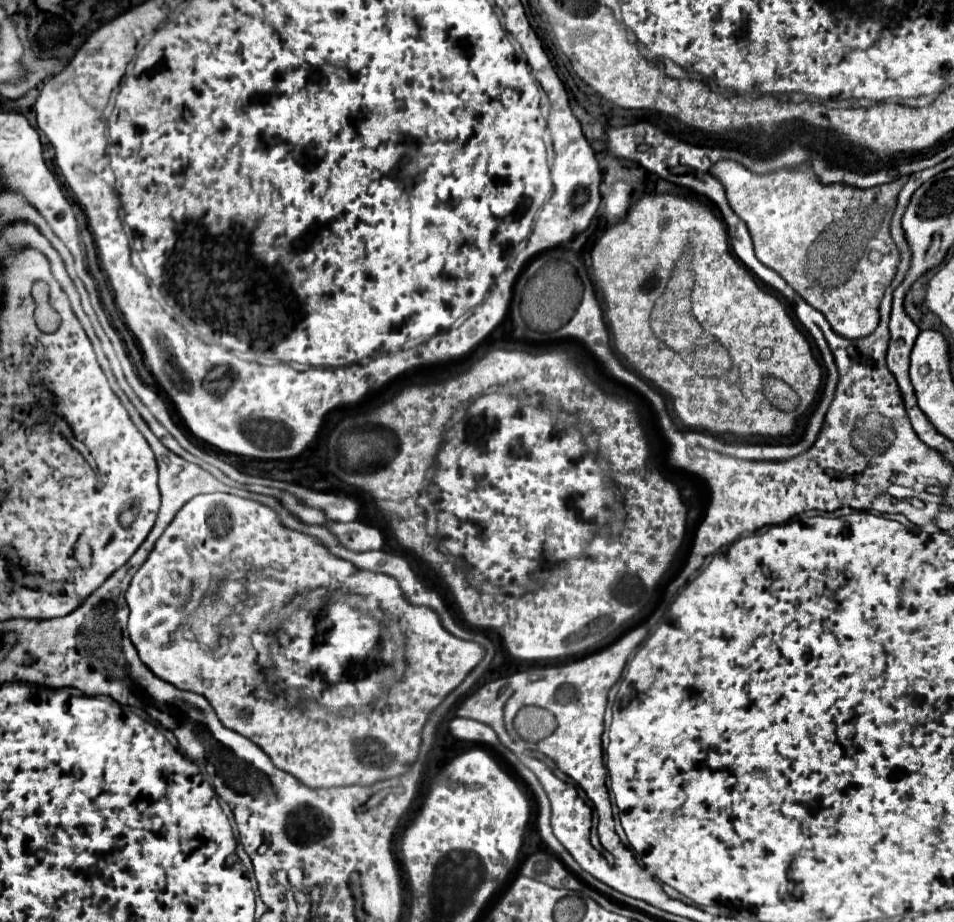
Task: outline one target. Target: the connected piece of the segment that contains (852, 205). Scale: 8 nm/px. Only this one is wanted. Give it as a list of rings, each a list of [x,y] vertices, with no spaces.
[[[719,161],[713,175],[725,185],[729,205],[745,221],[757,259],[777,271],[811,307],[821,311],[833,331],[861,339],[877,327],[877,305],[895,277],[899,251],[889,235],[895,201],[907,177],[877,189],[817,185],[809,165],[755,175],[735,161]]]

